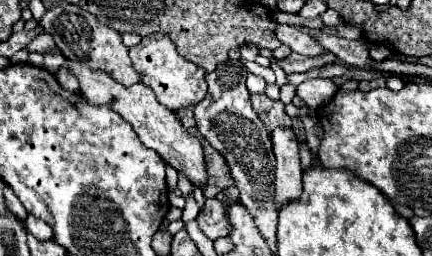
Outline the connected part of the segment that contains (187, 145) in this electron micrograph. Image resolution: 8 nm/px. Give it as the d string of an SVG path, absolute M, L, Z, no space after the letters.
M65 59L65 61L69 63L69 73L75 75L81 85L81 95L89 103L111 107L115 113L119 113L125 121L129 121L133 125L135 133L139 135L139 139L143 141L145 147L157 151L163 157L163 161L167 161L175 169L183 171L191 183L197 183L199 187L205 185L207 173L205 173L205 161L203 161L203 147L201 147L199 139L191 137L185 131L185 127L177 119L177 115L173 111L169 111L165 105L161 105L157 101L155 93L147 85L135 83L131 87L125 87L125 85L117 83L113 77L109 77L105 71L91 69L85 61L73 61L73 59Z

